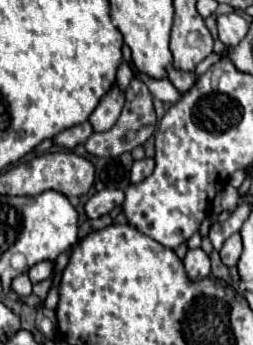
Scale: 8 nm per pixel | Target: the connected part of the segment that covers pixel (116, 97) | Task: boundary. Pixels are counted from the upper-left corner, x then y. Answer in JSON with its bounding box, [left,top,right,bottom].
[88,85,124,133]

